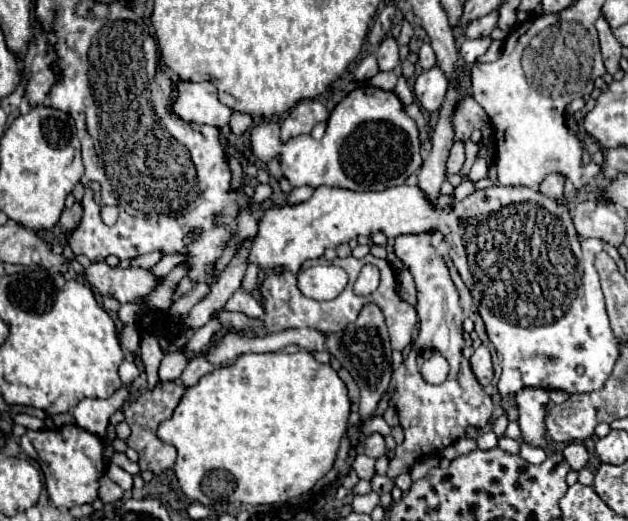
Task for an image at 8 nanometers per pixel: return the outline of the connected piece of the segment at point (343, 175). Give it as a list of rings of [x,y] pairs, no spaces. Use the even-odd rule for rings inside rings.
[[[359,86],[353,92],[349,92],[331,112],[327,120],[327,132],[321,140],[313,140],[311,136],[295,136],[289,142],[279,140],[279,124],[259,124],[251,130],[251,146],[259,160],[265,164],[273,158],[281,158],[281,170],[283,176],[289,180],[293,188],[299,186],[335,186],[335,188],[347,188],[357,192],[367,190],[387,190],[393,186],[401,186],[411,174],[415,174],[421,168],[421,148],[419,148],[419,130],[417,124],[405,114],[401,100],[387,90],[375,88],[375,86]]]

